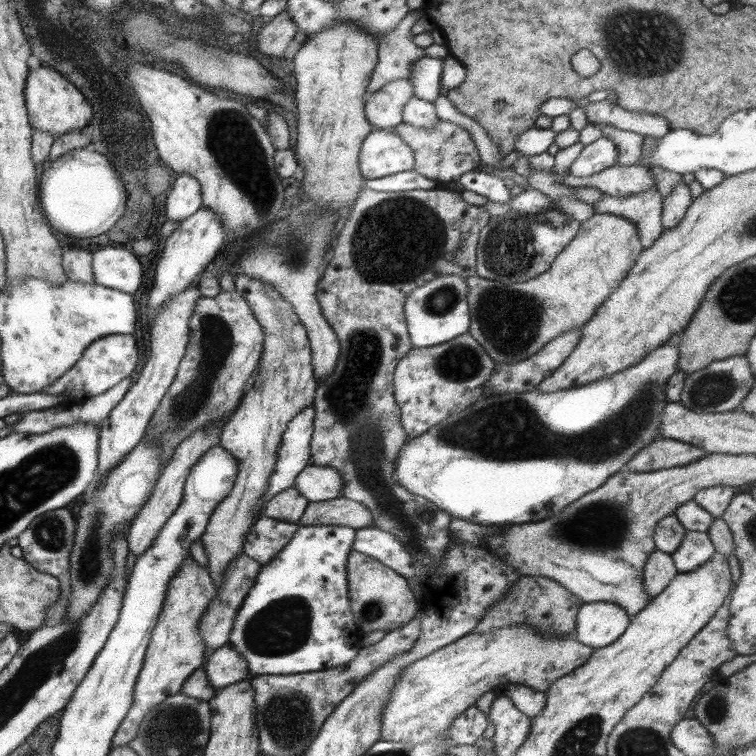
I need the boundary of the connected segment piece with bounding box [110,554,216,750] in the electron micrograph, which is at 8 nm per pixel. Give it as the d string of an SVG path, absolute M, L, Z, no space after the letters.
M188 554L180 571L169 581L157 624L151 631L150 641L133 685L133 702L119 728L115 730L110 750L128 746L137 737L137 730L145 714L167 697L179 693L187 677L204 664L207 648L198 628L215 593L216 588L208 570L197 565Z

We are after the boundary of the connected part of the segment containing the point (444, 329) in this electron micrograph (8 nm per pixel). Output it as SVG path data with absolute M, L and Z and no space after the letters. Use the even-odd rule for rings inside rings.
M456 274L435 276L433 280L411 291L403 303L404 317L411 344L415 348L427 348L447 342L457 335L468 332L467 285Z

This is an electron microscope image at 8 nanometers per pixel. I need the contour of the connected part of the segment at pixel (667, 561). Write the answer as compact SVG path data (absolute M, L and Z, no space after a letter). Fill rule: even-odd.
M655 549L647 558L642 570L642 589L652 599L657 596L678 572L670 554Z

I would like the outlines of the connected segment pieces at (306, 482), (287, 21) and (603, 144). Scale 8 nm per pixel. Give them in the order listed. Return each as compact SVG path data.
M312 464L301 470L292 486L308 503L323 502L339 496L341 479L334 468Z
M283 10L273 19L254 38L257 41L257 50L265 56L280 58L282 60L283 51L287 44L291 42L296 30L295 23L289 18L288 12Z
M599 137L581 149L580 154L570 164L568 174L575 178L593 176L614 166L619 156L621 155L608 138Z

